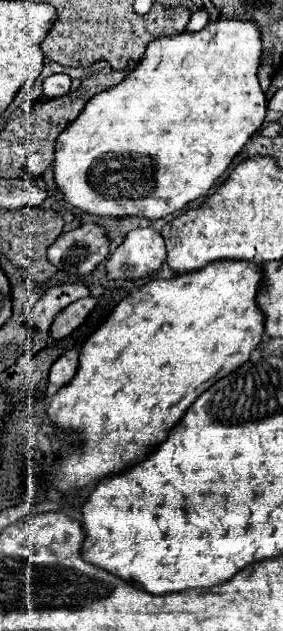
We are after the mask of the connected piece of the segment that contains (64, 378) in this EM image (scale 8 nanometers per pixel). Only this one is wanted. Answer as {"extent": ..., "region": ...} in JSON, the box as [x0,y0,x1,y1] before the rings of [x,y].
{"extent":[48,350,78,388],"region":[[[66,350],[66,352],[52,364],[48,380],[50,380],[50,384],[52,384],[54,388],[62,388],[62,386],[66,386],[66,384],[74,378],[76,370],[78,370],[78,350]]]}

